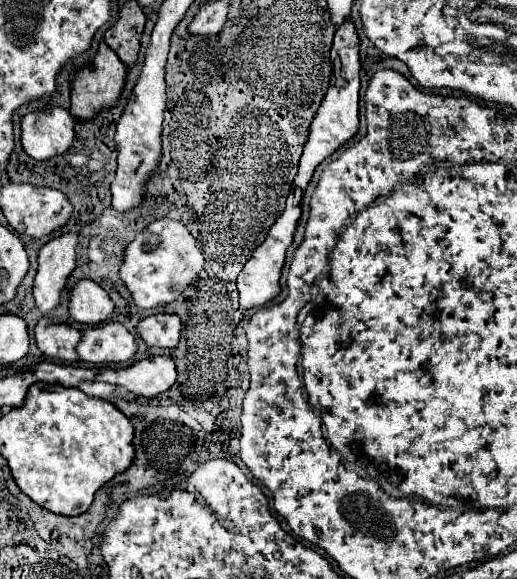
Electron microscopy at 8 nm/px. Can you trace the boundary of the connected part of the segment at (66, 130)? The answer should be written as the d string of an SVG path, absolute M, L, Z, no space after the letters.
M52 106L50 110L42 110L38 112L30 112L22 118L22 136L20 136L20 142L22 142L22 148L28 156L32 156L34 160L48 160L52 158L54 154L64 154L70 144L74 140L74 120L70 116L68 110L64 110L62 106Z

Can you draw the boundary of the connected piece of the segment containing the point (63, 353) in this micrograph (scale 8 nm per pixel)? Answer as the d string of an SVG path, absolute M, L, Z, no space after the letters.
M40 318L34 328L34 338L36 338L38 350L46 356L68 360L68 362L78 360L74 346L78 344L80 336L82 336L80 330L76 330L74 326L56 324L50 318Z

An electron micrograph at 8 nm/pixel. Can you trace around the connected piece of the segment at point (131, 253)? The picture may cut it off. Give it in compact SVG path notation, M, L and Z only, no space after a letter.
M160 218L152 222L150 228L136 234L136 238L124 248L124 260L118 274L138 308L156 308L178 298L198 278L204 262L206 260L186 226L176 220Z

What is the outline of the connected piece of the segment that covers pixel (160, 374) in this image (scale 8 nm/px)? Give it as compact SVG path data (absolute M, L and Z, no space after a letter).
M150 356L126 368L104 368L96 380L120 384L138 396L158 396L176 382L176 366L170 356Z

